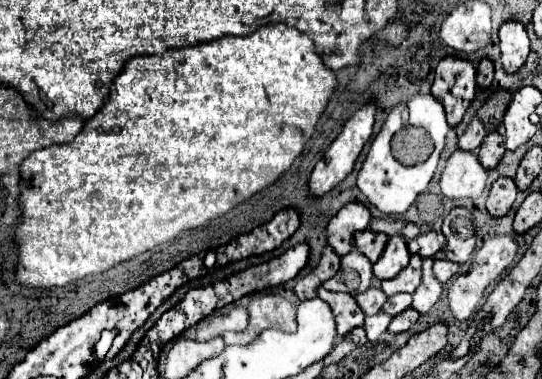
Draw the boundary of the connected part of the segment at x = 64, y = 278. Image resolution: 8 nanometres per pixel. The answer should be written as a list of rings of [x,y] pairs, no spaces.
[[[269,23],[259,27],[255,33],[245,37],[225,35],[207,43],[197,43],[181,49],[167,49],[161,55],[143,55],[133,57],[125,63],[125,69],[111,85],[111,95],[105,105],[95,113],[95,117],[87,119],[83,131],[71,141],[63,145],[53,145],[41,151],[31,153],[23,165],[21,175],[27,181],[21,193],[21,209],[23,219],[17,223],[17,241],[19,241],[19,267],[17,279],[27,287],[63,287],[71,281],[83,279],[91,273],[103,273],[121,261],[129,261],[161,243],[175,239],[183,231],[191,231],[207,225],[209,221],[225,215],[235,205],[245,203],[255,193],[263,191],[267,185],[273,185],[301,155],[305,143],[315,133],[315,125],[321,119],[331,93],[337,87],[335,71],[323,65],[321,55],[315,51],[313,41],[295,27],[287,23]]]

